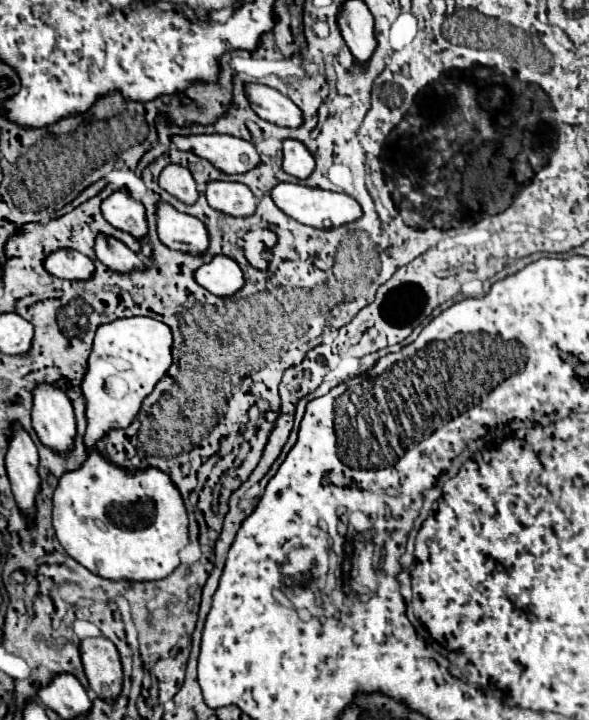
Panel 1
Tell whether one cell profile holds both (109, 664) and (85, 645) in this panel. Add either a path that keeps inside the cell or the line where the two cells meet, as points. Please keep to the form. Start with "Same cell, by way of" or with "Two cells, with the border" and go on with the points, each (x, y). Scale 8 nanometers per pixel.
Same cell, by way of (97, 655)

